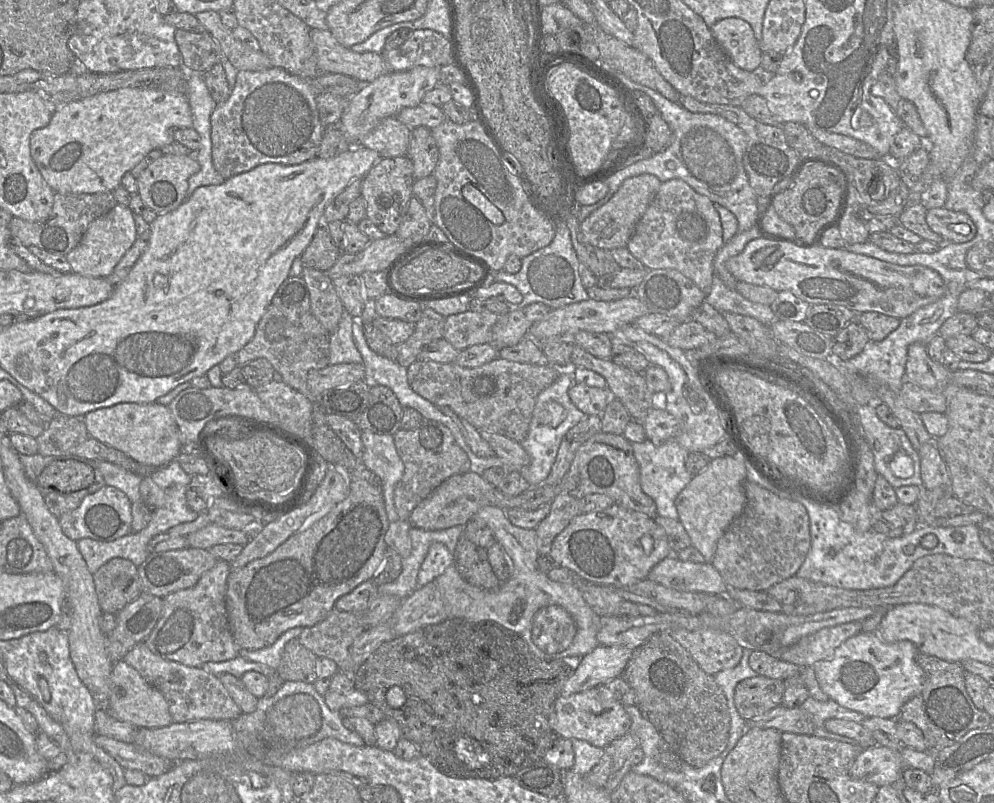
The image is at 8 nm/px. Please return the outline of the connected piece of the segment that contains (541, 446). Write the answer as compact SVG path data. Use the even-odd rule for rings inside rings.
M563 370L557 380L544 389L537 397L528 434L520 442L530 456L530 463L518 470L531 487L544 484L555 463L564 436L572 427L587 417L572 403L568 395L569 389L575 384L576 382L571 371Z

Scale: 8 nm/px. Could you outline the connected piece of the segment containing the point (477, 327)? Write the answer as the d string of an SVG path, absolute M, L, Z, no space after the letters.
M468 311L446 317L443 338L459 352L476 344L492 343L492 329L501 314Z

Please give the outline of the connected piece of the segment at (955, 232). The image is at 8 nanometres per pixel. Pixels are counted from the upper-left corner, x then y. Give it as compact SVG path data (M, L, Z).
M944 207L931 208L926 212L929 228L944 238L945 242L965 243L972 240L977 228L964 212L948 210Z

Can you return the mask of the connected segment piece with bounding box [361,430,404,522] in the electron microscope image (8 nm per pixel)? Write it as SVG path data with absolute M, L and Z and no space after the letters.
M362 430L362 462L381 480L385 509L390 522L399 520L394 505L394 489L404 473L404 464L399 457L392 435L378 435Z

